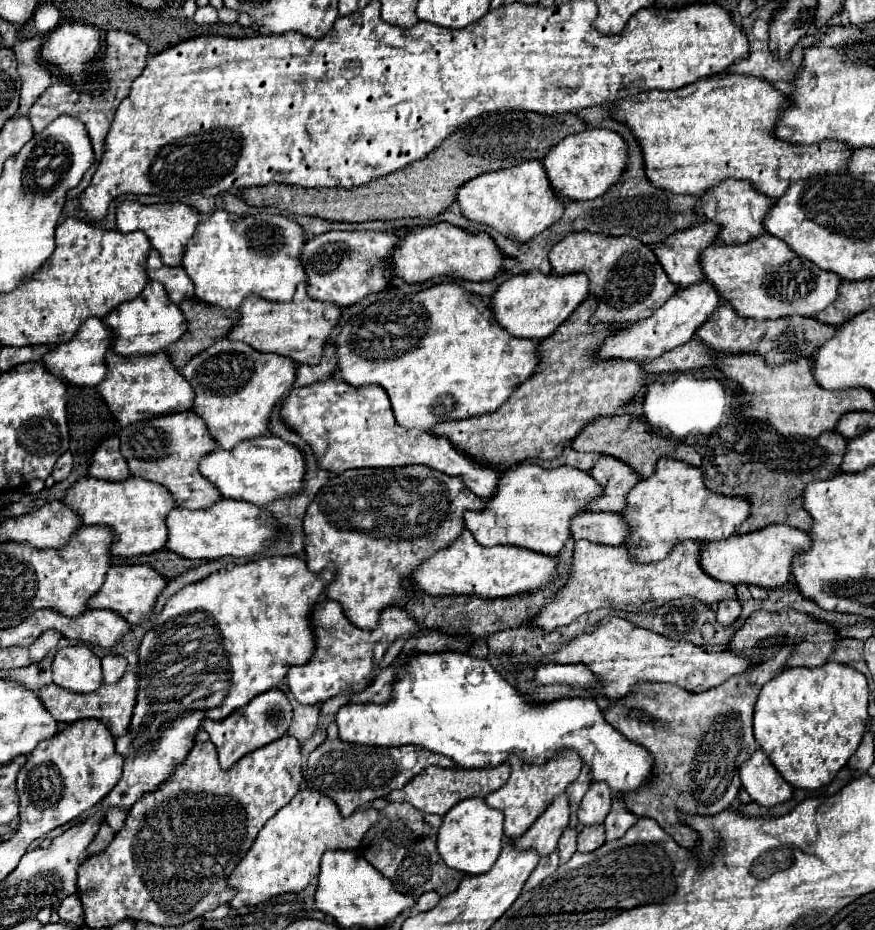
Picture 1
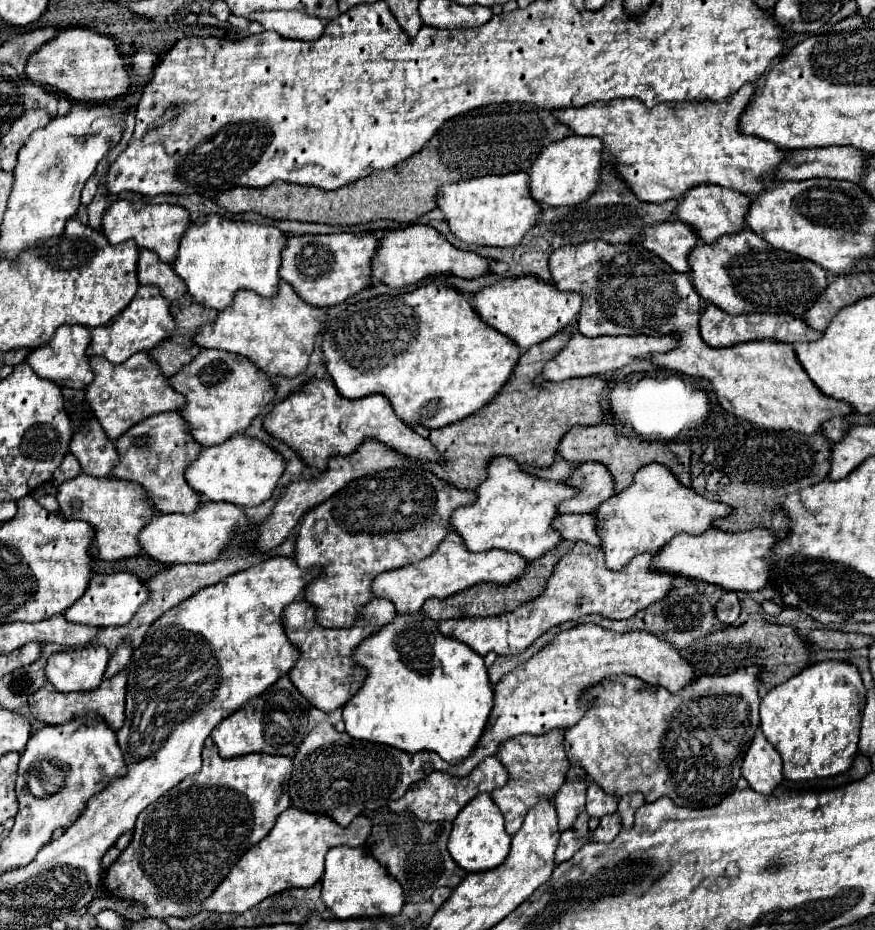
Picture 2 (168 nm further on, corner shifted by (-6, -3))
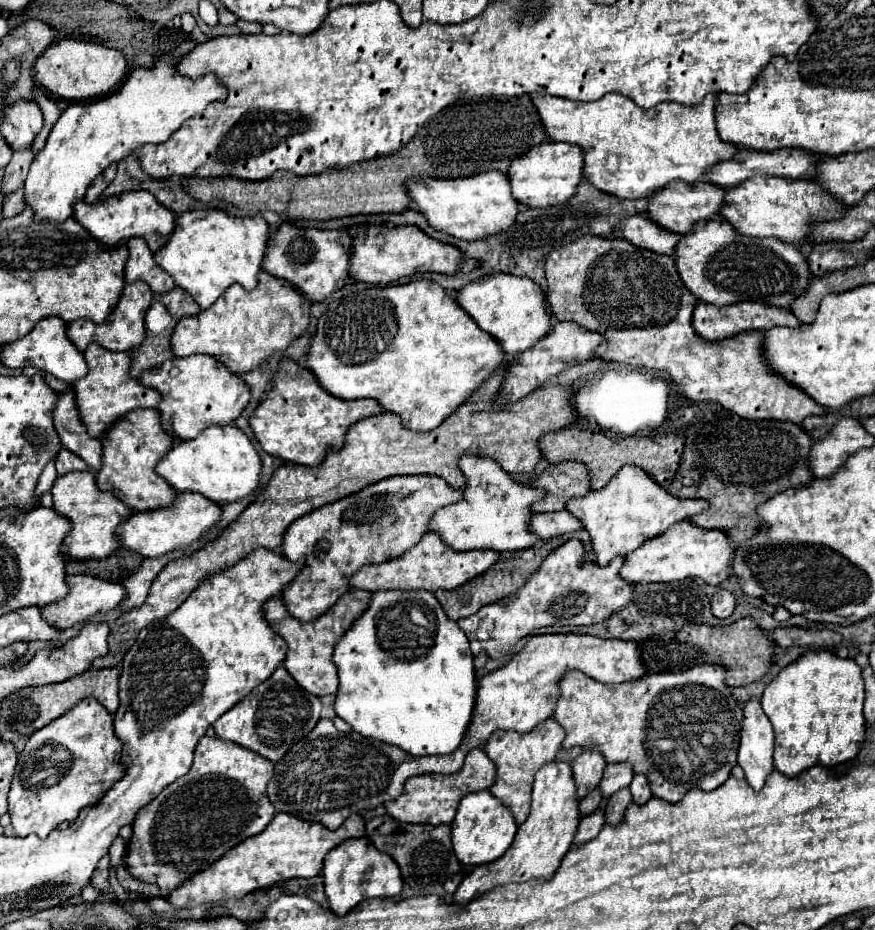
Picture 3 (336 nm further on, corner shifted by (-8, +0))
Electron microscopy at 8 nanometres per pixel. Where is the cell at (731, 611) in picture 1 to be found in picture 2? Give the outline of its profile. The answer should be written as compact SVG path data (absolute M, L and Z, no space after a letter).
M725 591L715 605L715 615L725 625L733 625L735 619L739 617L739 611L741 611L741 605L735 591Z

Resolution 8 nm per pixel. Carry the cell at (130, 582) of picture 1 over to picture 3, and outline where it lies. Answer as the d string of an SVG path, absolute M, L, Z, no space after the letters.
M86 574L68 575L67 584L69 584L69 596L65 600L47 604L43 608L43 616L45 620L49 620L49 624L65 630L77 624L87 624L95 614L107 614L115 608L119 608L119 604L125 600L127 592L123 588L121 582L111 582L111 580L103 580L103 578L95 578Z

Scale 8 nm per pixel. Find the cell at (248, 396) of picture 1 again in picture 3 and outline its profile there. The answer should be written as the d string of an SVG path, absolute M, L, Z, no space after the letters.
M193 354L187 358L173 358L167 360L165 364L145 372L145 376L141 376L141 384L145 386L153 386L155 390L161 392L163 402L159 404L159 412L163 418L163 426L167 430L167 424L171 424L173 434L181 440L193 440L197 438L205 428L209 426L227 426L233 424L237 420L237 416L241 416L241 412L245 410L245 404L249 404L249 386L241 380L241 376L237 376L235 372L227 372L225 364L221 364L219 360L215 360L209 354Z

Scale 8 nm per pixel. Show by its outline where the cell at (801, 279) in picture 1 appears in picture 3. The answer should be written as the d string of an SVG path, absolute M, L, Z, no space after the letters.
M715 216L713 220L701 220L693 234L683 236L681 242L675 248L675 262L677 270L681 274L683 284L703 302L713 304L713 306L731 306L737 302L759 302L759 304L769 304L769 306L779 306L779 308L791 308L793 300L801 296L813 274L809 272L807 258L803 252L787 242L773 240L773 238L749 238L741 236L725 218Z

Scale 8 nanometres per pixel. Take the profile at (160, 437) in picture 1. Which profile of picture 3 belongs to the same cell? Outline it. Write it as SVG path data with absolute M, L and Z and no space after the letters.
M137 408L125 414L103 438L103 468L95 474L101 490L113 492L121 502L133 510L155 510L165 508L177 500L177 490L157 476L155 468L161 458L173 448L173 436L169 436L161 424L157 408Z

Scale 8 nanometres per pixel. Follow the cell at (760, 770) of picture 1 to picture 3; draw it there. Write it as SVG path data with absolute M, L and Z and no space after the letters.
M751 698L745 704L739 766L745 770L745 778L751 788L757 792L773 772L773 728L757 698Z

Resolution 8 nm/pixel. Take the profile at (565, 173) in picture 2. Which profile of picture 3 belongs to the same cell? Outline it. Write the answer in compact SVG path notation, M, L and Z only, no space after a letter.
M565 142L537 144L537 148L531 148L531 152L517 158L507 172L513 196L521 200L521 204L531 208L549 208L553 204L565 204L565 200L573 196L577 184L583 178L583 160L585 154L577 144L565 144Z

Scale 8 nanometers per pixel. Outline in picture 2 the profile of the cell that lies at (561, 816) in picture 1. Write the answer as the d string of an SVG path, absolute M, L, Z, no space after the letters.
M567 779L561 789L555 793L553 803L557 807L559 815L559 827L561 831L569 829L577 815L585 809L585 795L587 795L587 781L585 779Z

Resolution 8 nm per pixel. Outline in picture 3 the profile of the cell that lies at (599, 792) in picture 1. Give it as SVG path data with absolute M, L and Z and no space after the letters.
M607 764L603 778L599 782L599 790L603 798L611 798L617 790L627 788L633 780L633 768L631 764Z

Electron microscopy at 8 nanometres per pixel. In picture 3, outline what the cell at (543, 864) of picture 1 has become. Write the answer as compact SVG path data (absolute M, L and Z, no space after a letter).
M603 810L593 812L591 816L581 818L579 828L577 828L577 832L575 832L575 838L573 838L573 846L579 846L579 844L585 844L585 842L593 840L593 838L599 834L599 830L603 828L603 824L605 824L605 820L603 820Z

